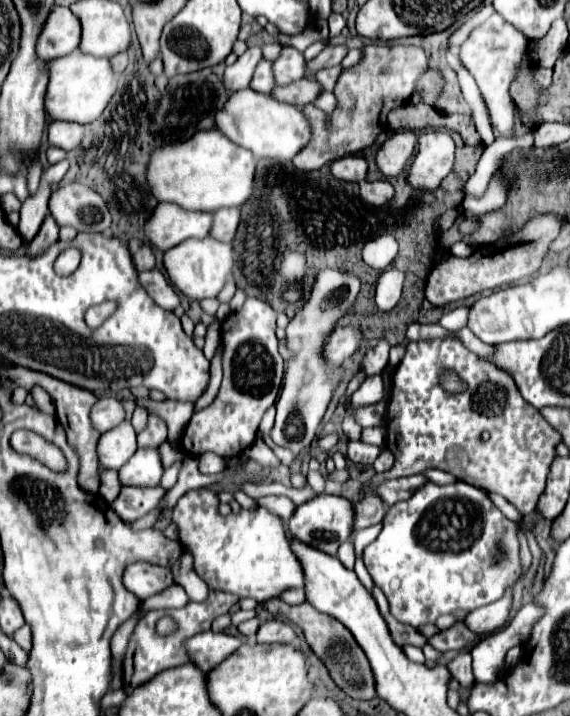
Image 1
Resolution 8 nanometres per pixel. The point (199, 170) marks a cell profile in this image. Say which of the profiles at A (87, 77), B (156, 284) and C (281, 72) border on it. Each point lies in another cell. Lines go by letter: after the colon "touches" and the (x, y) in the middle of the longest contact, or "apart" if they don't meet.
A: apart
B: apart
C: apart

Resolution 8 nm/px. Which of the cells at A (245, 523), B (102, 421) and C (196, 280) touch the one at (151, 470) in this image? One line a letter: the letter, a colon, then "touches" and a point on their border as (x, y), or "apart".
A: apart
B: apart
C: apart

